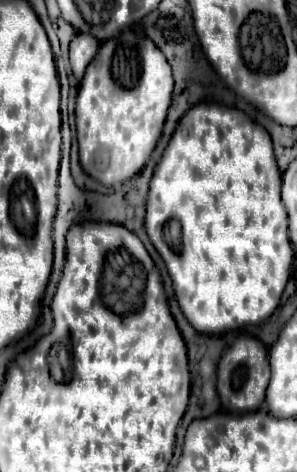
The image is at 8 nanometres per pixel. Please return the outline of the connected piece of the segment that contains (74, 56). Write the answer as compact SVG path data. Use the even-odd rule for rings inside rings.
M76 34L70 42L70 66L72 66L72 74L76 76L76 80L80 80L84 76L86 66L90 64L92 56L98 52L100 42L94 36L88 34Z

